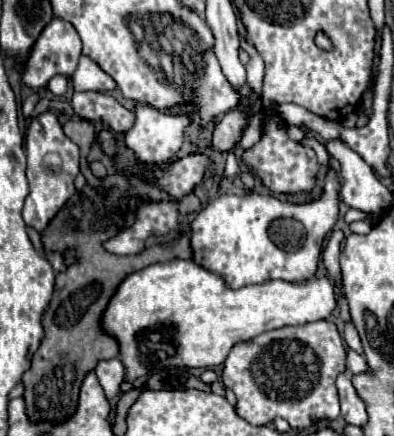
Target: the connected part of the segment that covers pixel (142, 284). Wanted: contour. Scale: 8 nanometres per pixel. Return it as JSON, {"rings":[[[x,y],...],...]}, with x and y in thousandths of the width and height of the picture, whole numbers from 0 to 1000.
{"rings":[[[434,596],[383,606],[343,628],[327,628],[302,665],[282,679],[272,697],[272,720],[261,720],[261,757],[302,775],[302,826],[317,839],[317,872],[307,899],[338,890],[338,872],[383,858],[388,849],[424,839],[470,839],[470,844],[541,844],[571,830],[591,789],[637,780],[662,761],[784,743],[799,734],[830,729],[850,706],[845,656],[830,638],[789,638],[774,651],[739,651],[723,642],[683,642],[673,651],[622,656],[586,665],[571,656],[566,638],[500,610],[490,596]]]}

